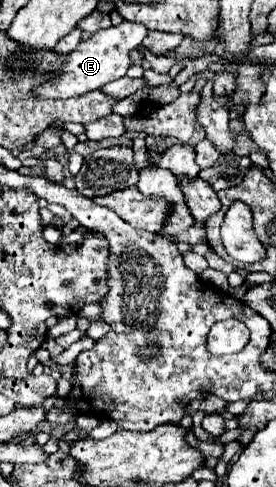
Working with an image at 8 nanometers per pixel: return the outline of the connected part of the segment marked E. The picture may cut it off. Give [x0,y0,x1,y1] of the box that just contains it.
[35,21,149,99]

